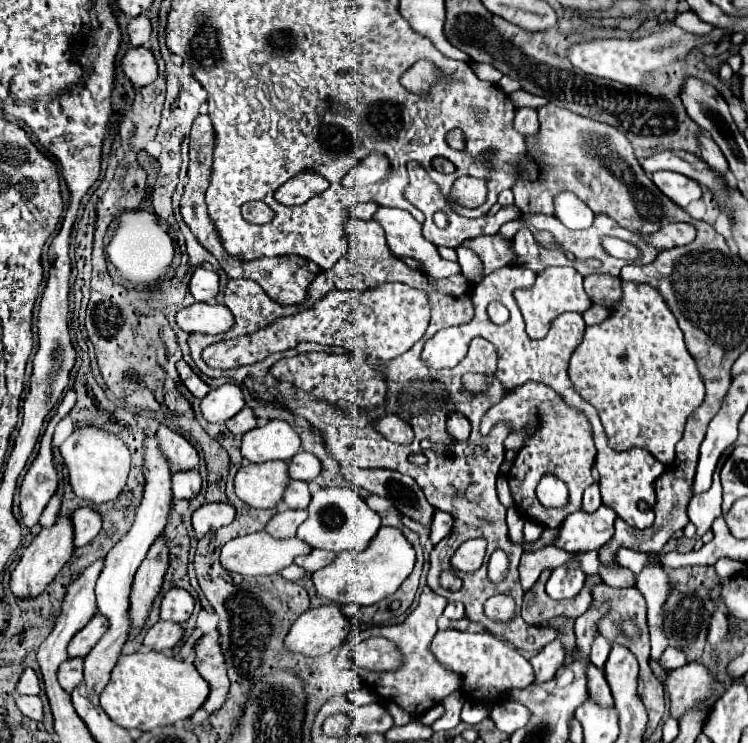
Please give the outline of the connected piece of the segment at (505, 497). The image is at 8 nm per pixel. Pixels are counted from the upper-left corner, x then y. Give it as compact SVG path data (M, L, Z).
M499 476L496 482L499 501L503 506L509 508L514 506L514 500L510 492L508 480L505 476Z

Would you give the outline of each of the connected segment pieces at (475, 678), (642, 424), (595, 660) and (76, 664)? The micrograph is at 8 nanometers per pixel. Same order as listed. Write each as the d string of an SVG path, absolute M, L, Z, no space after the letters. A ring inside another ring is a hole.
M438 630L430 644L430 650L442 666L450 668L462 678L460 692L472 700L492 704L500 700L506 692L514 688L522 690L534 682L534 670L530 662L524 656L520 656L514 648L506 646L502 640L494 638L488 632L468 634L458 630Z
M622 282L622 290L622 299L610 310L606 322L586 327L581 344L571 356L568 374L576 392L598 410L610 447L616 452L624 452L640 446L668 466L674 462L674 446L682 438L688 414L704 400L704 382L696 360L684 346L682 330L660 293L650 284L636 282Z
M598 636L596 642L592 644L590 660L592 660L592 664L594 664L596 668L604 668L606 658L608 658L608 654L610 654L610 646L612 646L612 644L610 644L606 638L602 638L602 636Z
M68 658L58 668L58 682L66 692L72 692L80 684L80 666L82 658Z

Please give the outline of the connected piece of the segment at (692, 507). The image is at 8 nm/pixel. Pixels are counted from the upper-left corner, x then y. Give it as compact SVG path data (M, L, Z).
M725 450L721 455L713 474L712 484L706 492L694 496L688 504L688 518L696 526L696 538L702 538L710 528L712 522L722 515L722 485L720 471L729 458L732 450Z

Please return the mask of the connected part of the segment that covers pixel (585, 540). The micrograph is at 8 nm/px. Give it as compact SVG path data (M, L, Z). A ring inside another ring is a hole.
M600 506L596 514L570 514L564 524L560 526L560 536L556 538L554 546L566 552L588 552L598 550L602 544L612 538L616 514L606 506Z

